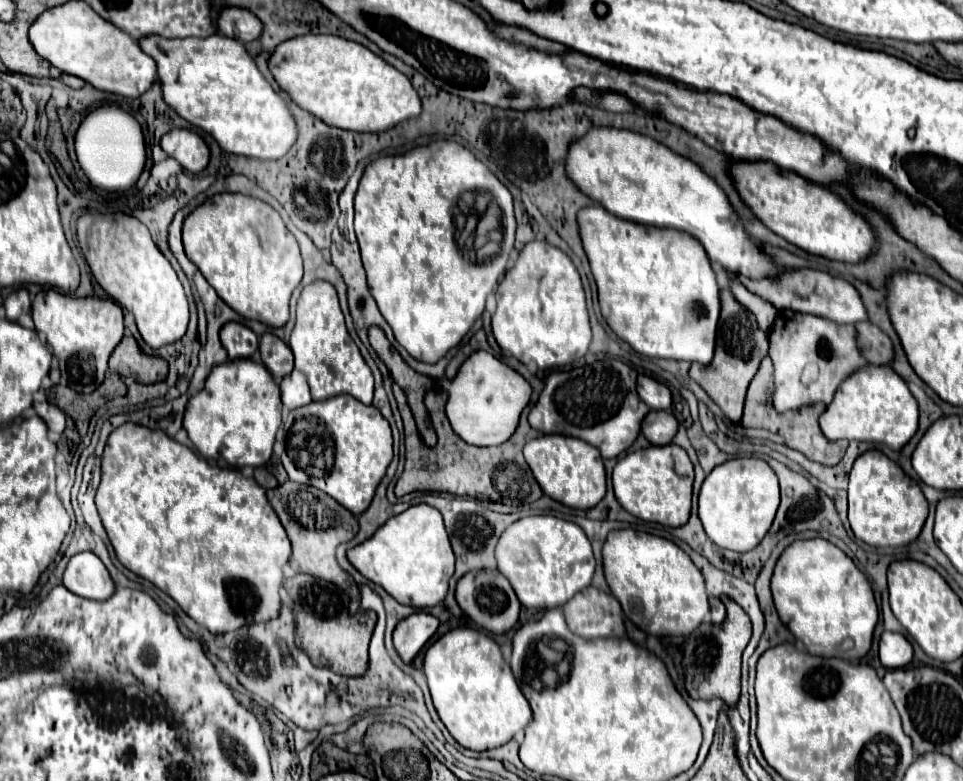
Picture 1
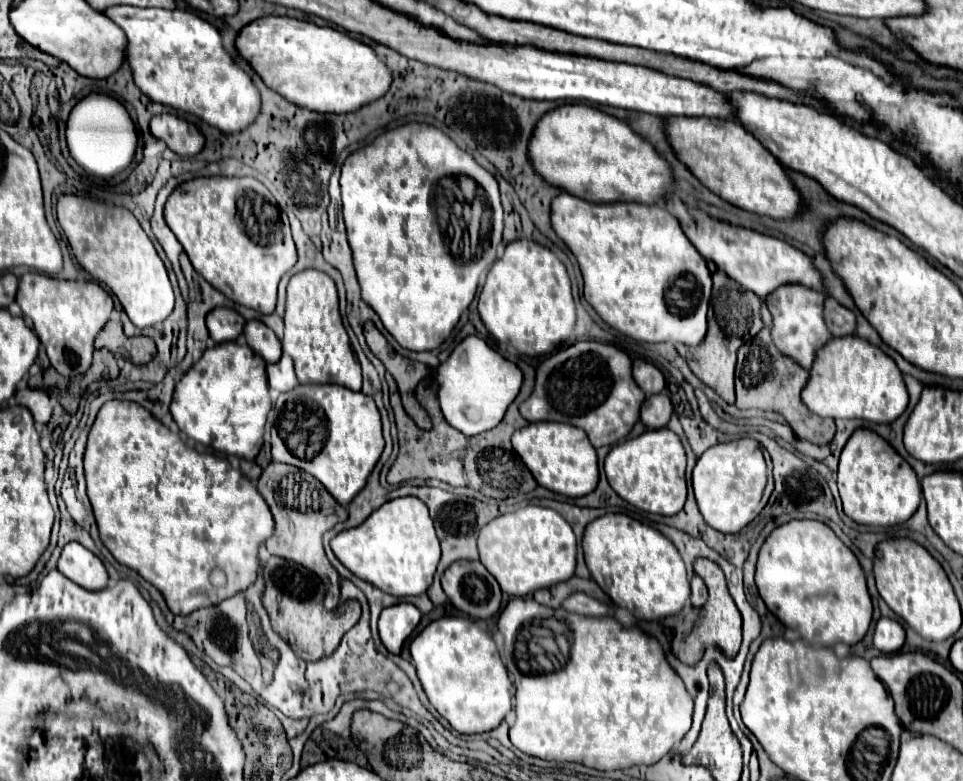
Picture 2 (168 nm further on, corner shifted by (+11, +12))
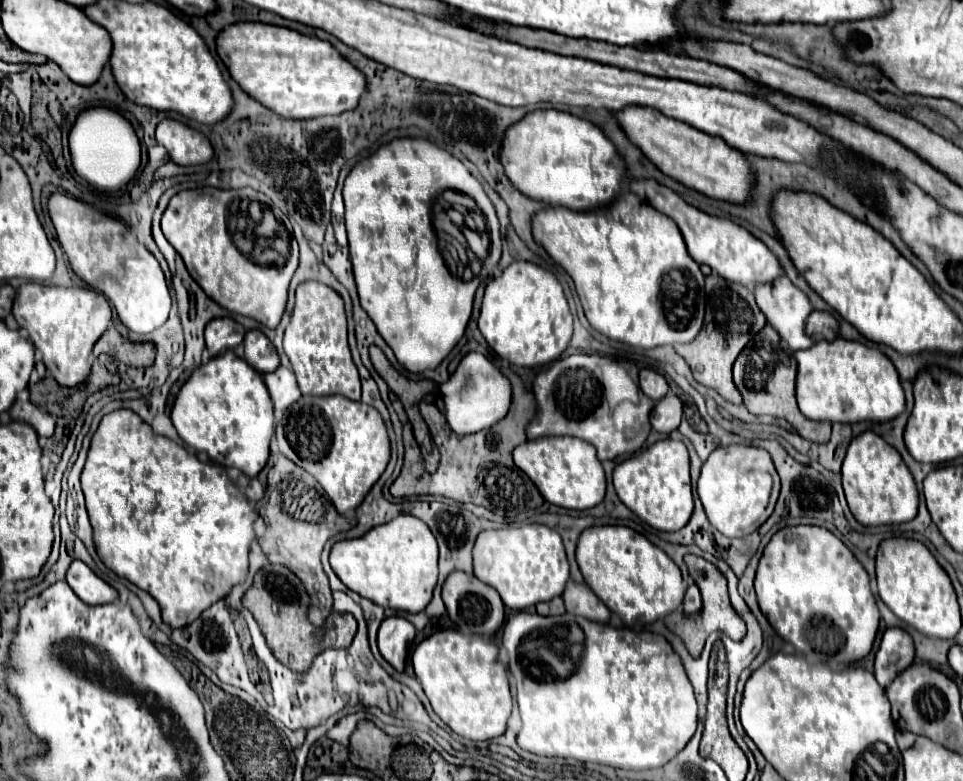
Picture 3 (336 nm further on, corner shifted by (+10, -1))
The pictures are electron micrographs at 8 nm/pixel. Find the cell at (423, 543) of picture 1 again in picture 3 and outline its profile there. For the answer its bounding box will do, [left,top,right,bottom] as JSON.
[329,515,437,611]

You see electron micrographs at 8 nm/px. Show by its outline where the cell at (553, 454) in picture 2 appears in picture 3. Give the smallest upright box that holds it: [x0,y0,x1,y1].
[513,437,605,509]

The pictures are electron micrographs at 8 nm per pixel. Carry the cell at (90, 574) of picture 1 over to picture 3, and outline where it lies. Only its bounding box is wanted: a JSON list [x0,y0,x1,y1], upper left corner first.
[67,559,117,605]

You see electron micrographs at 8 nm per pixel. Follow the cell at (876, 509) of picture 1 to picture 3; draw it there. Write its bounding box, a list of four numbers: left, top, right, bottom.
[843,431,919,525]

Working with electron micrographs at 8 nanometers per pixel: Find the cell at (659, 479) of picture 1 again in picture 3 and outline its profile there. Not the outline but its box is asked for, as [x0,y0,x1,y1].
[613,439,693,531]

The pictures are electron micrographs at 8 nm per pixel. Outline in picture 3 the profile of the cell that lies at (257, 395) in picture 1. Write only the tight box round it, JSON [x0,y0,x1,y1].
[171,349,275,477]

